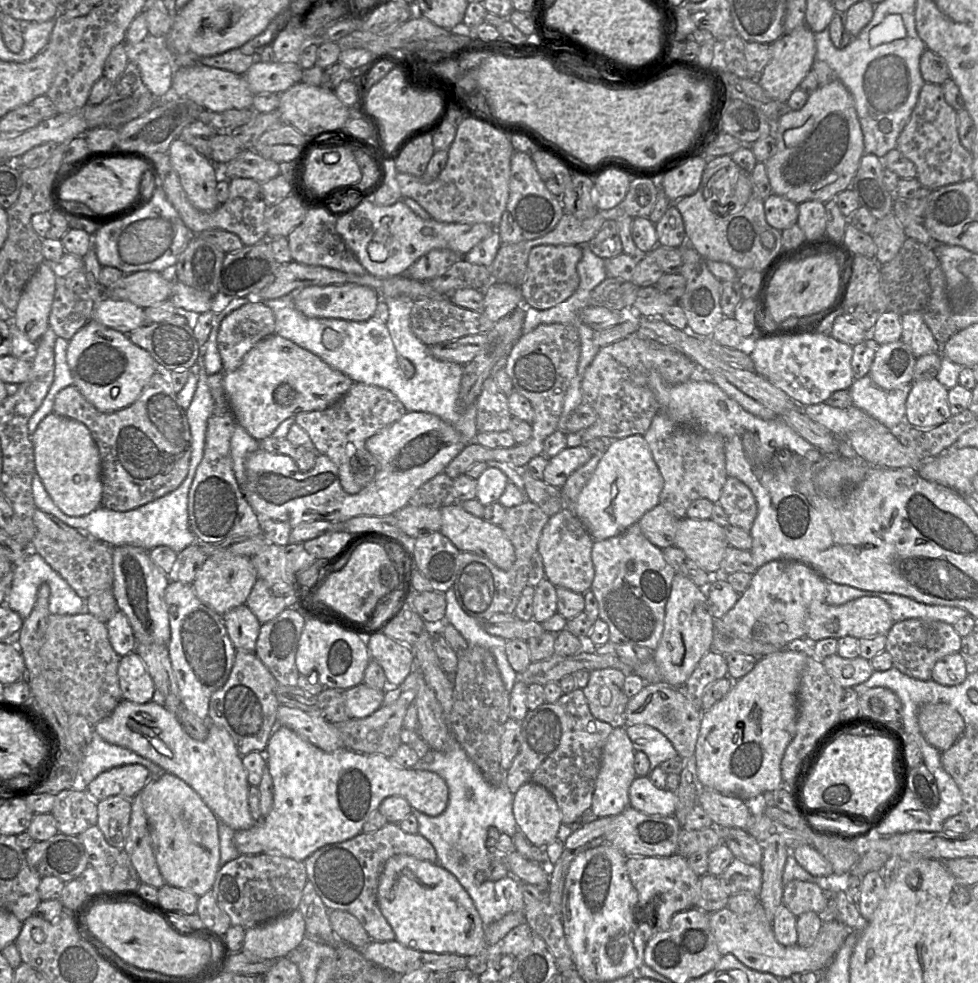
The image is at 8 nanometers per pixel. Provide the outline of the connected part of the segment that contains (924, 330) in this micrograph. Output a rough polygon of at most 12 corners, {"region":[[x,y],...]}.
{"region":[[919,313],[901,316],[901,340],[917,359],[942,346]]}

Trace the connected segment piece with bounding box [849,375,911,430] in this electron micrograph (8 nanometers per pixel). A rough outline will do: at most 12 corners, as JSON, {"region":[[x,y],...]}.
{"region":[[869,375],[849,388],[853,406],[889,430],[906,421],[911,384],[884,390]]}

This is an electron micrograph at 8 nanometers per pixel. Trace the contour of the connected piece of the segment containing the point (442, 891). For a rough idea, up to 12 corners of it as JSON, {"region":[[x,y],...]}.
{"region":[[389,858],[381,913],[403,946],[496,957],[467,891],[438,863]]}

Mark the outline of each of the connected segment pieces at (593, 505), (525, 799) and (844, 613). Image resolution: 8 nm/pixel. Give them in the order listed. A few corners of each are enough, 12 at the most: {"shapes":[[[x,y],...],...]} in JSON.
{"shapes":[[[642,435],[614,439],[574,508],[594,540],[659,504]],[[528,782],[513,795],[519,830],[535,846],[556,840],[553,795]],[[864,596],[839,606],[814,602],[811,645],[826,638],[887,635],[890,606]]]}

